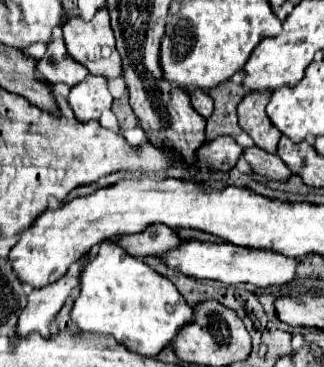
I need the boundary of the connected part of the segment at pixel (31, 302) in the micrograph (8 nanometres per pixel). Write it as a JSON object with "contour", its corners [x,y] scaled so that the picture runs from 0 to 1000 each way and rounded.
{"contour":[[[198,749],[173,771],[148,782],[105,787],[86,804],[86,826],[74,847],[62,853],[56,891],[49,891],[49,924],[68,924],[105,902],[117,902],[130,918],[154,918],[160,880],[191,842],[198,820],[222,804],[222,787],[241,777],[235,755]]]}

